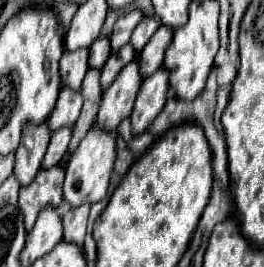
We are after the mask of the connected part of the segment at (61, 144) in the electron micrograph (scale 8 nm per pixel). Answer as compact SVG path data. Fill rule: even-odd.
M62 128L58 132L52 134L52 140L50 140L50 146L44 154L44 160L42 160L42 168L52 168L52 166L58 166L66 148L68 148L68 142L70 142L70 134L72 130L70 128Z

